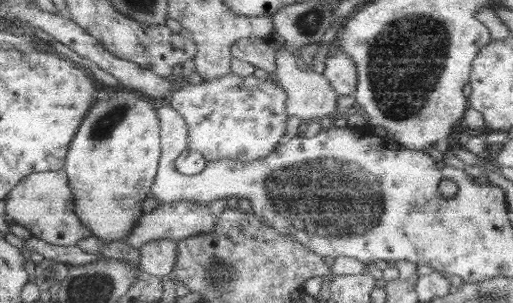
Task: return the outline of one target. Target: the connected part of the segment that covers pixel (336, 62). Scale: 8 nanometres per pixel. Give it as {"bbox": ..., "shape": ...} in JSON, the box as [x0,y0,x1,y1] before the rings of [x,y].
{"bbox":[322,44,358,96],"shape":[[[331,44],[322,75],[331,83],[338,96],[353,95],[356,91],[358,76],[355,63],[335,44]]]}

